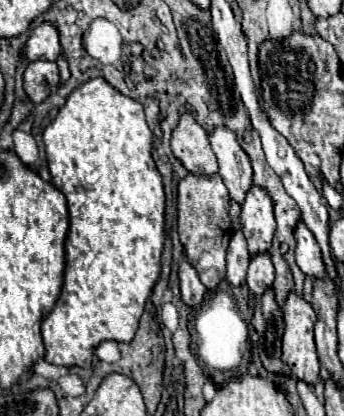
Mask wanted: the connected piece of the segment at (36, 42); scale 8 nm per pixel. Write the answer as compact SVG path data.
M43 22L41 26L37 26L27 44L25 44L25 56L33 62L33 60L57 60L57 56L61 54L61 46L57 42L57 28L51 22Z

